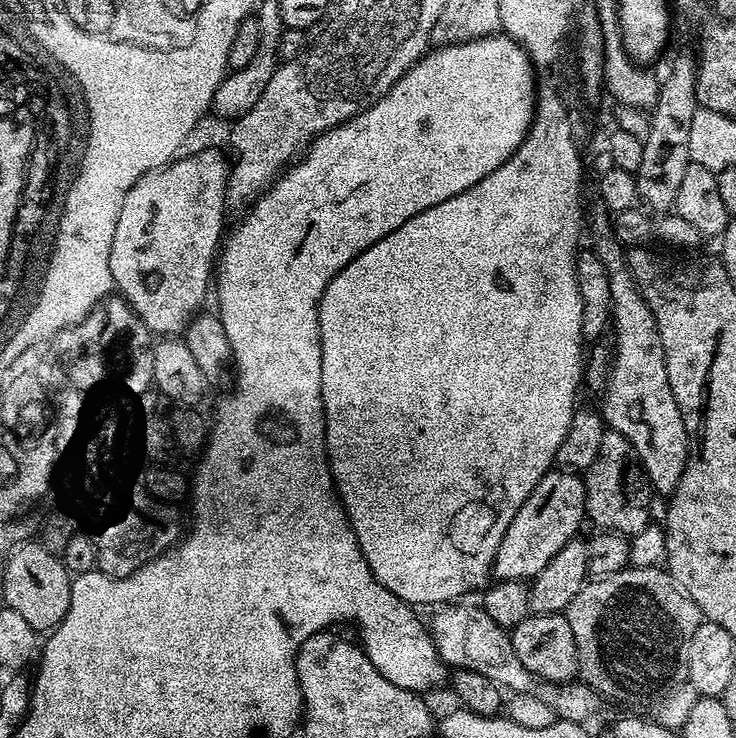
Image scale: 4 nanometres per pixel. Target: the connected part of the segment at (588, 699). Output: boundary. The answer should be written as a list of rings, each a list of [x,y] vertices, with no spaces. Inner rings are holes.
[[[452,602],[447,606],[435,609],[430,620],[432,641],[436,644],[438,654],[452,670],[477,672],[486,678],[496,681],[501,689],[509,693],[535,693],[546,706],[553,709],[562,720],[588,722],[588,719],[600,708],[602,697],[589,684],[583,682],[540,682],[532,675],[522,662],[518,662],[518,654],[514,654],[511,635],[494,622],[494,618],[486,615],[483,607],[463,608],[463,603]],[[536,684],[538,685],[536,688]]]

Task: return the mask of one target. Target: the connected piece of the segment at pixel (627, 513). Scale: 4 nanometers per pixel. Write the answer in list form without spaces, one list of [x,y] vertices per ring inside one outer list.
[[[605,430],[602,434],[602,446],[594,462],[583,473],[585,486],[585,510],[587,519],[593,520],[597,529],[614,532],[621,536],[637,536],[650,522],[648,516],[648,492],[644,467],[636,457],[636,451],[622,434]]]

